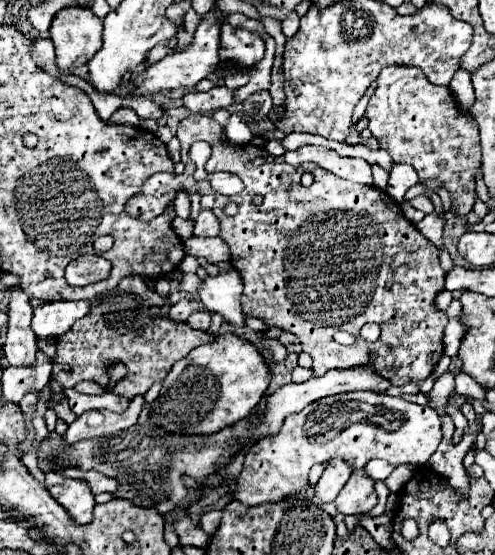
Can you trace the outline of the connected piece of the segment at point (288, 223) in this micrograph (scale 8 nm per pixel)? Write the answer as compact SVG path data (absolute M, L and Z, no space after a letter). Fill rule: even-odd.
M192 114L180 122L176 132L182 154L188 154L189 166L185 166L182 174L154 174L150 180L144 182L142 192L130 200L130 216L140 218L144 222L164 214L168 206L172 206L176 194L186 190L194 194L202 190L202 194L214 194L216 206L214 214L220 220L220 238L226 240L232 252L230 264L242 274L244 280L244 294L242 294L242 310L246 316L256 316L264 320L268 326L292 332L300 338L302 350L310 354L314 360L314 376L322 376L328 370L340 368L356 368L368 366L368 352L376 350L376 360L372 368L380 372L380 376L388 378L394 386L404 386L410 380L424 380L434 372L442 356L442 336L448 324L444 312L434 310L434 298L438 292L444 290L446 272L438 260L438 248L426 240L414 224L402 214L400 204L394 202L384 190L374 186L358 186L354 182L346 182L328 170L320 168L318 164L300 164L290 166L282 158L270 156L264 148L254 144L230 144L222 138L222 126L202 114ZM196 140L206 140L212 146L212 158L206 162L204 170L212 172L232 172L244 182L244 190L236 196L222 196L212 190L208 180L197 182L193 177L196 166L189 157L190 146ZM304 172L314 174L312 186L302 186L300 178ZM254 196L262 196L262 204L254 206ZM234 202L238 212L234 216L226 216L226 204ZM392 280L394 286L386 290L384 282ZM366 322L378 322L382 334L376 342L368 344L360 338L360 328ZM336 332L350 332L356 336L354 346L342 346L334 340Z

